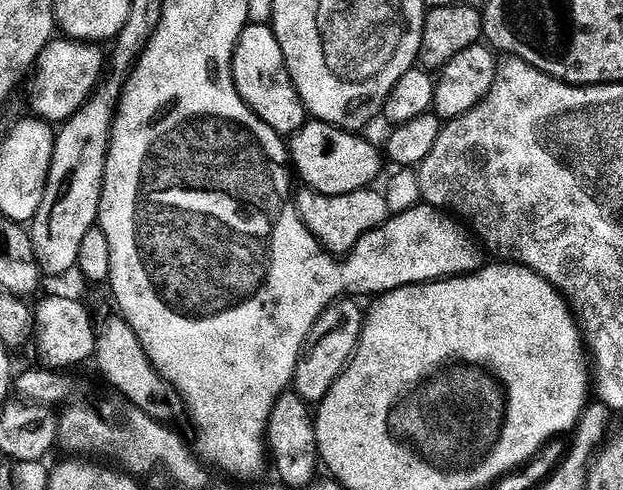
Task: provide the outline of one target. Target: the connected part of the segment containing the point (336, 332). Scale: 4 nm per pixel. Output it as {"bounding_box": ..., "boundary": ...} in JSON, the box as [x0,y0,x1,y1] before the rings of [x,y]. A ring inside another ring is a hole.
{"bounding_box":[292,299,364,407],"boundary":[[[342,299],[330,306],[322,318],[314,325],[313,334],[294,372],[292,392],[311,407],[322,404],[322,400],[332,391],[338,376],[346,370],[351,357],[358,351],[358,340],[362,334],[364,309],[354,299]]]}

